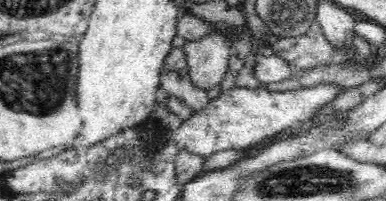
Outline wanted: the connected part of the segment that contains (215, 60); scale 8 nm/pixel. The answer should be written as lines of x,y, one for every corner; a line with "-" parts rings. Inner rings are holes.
211,32
195,42
187,40
183,47
187,78
205,91
219,86
225,80
232,48
232,41
220,32

